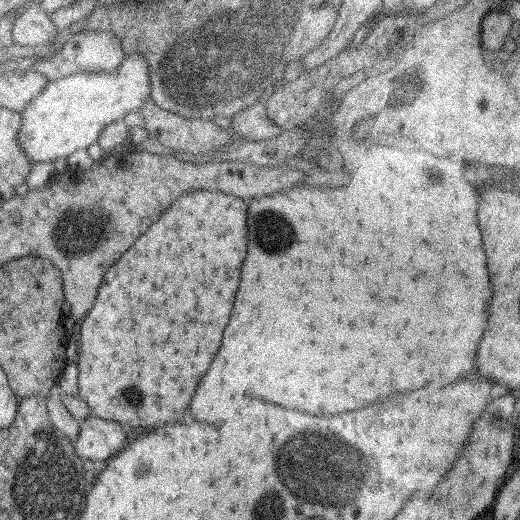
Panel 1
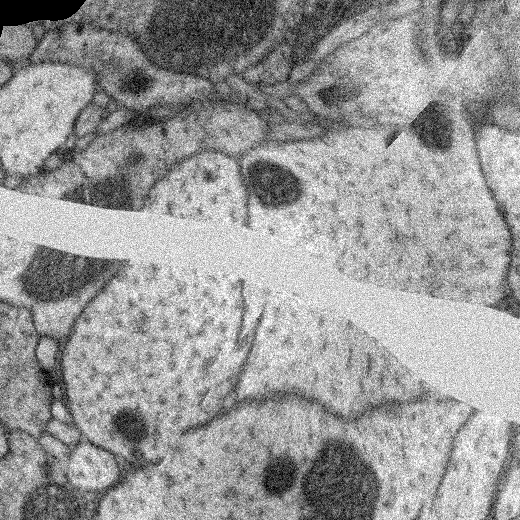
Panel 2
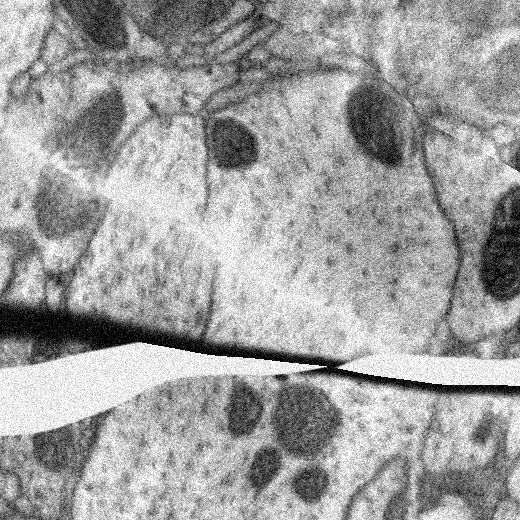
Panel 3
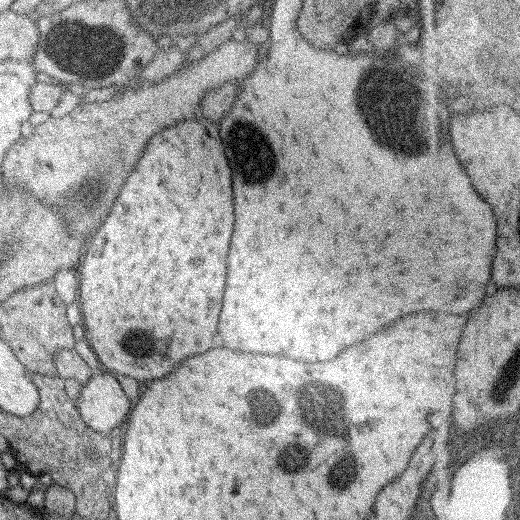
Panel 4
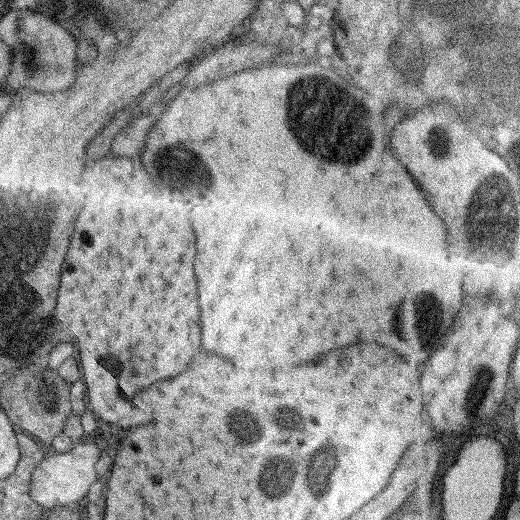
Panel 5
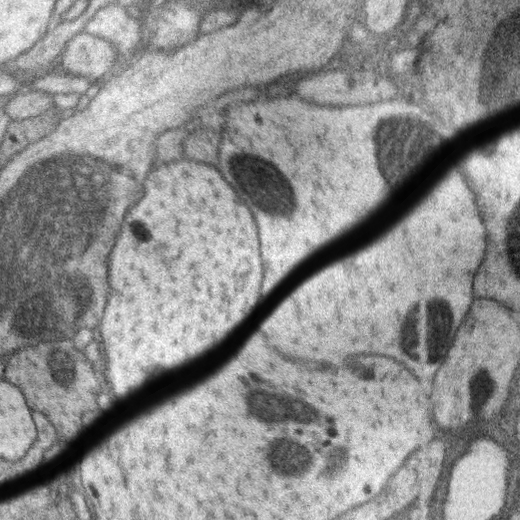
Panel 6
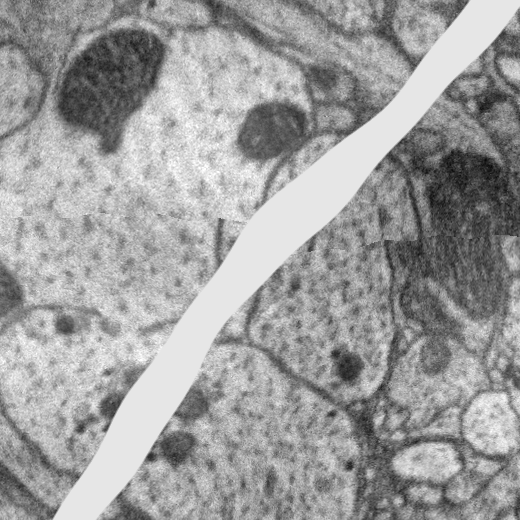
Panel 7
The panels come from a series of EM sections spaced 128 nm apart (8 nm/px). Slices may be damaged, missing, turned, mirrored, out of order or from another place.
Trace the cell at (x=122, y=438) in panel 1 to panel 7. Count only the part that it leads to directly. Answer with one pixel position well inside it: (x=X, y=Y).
(x=431, y=461)

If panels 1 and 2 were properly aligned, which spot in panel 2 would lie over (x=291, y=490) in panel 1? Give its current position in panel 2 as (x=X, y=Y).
(x=322, y=518)

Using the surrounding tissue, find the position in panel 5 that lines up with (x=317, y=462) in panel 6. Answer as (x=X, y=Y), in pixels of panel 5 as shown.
(x=300, y=470)

